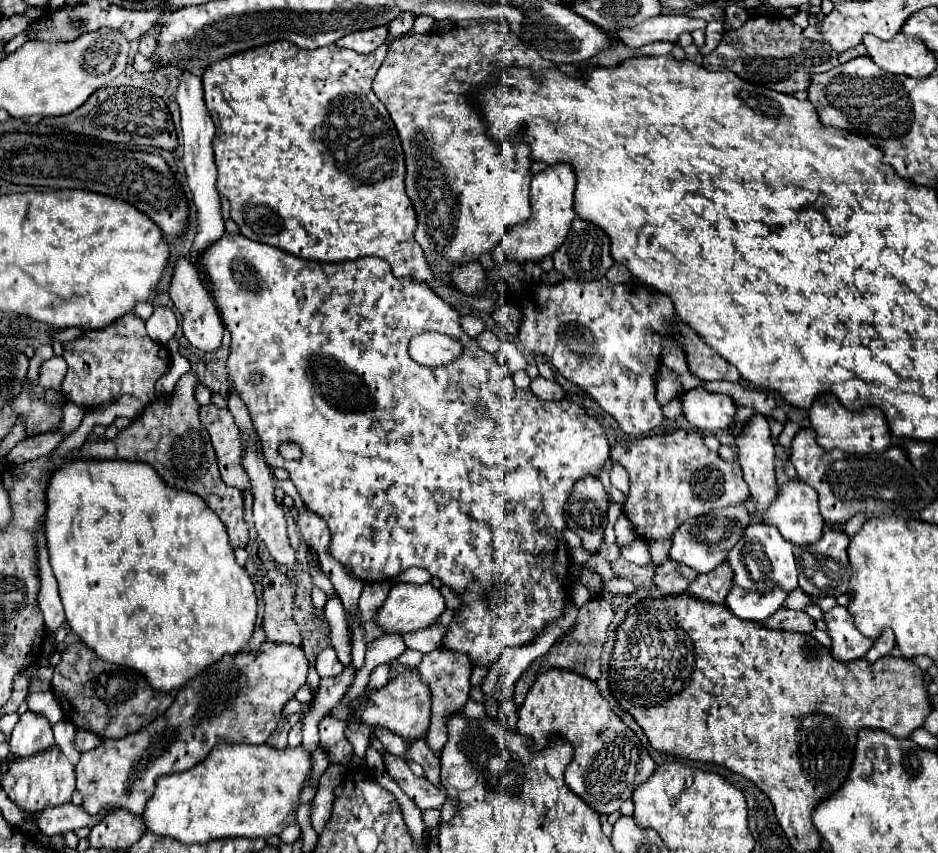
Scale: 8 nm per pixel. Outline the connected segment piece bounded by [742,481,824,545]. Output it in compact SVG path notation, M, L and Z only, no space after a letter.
M788 481L786 485L782 485L778 489L776 499L770 503L770 507L762 515L758 513L756 503L754 503L752 497L744 499L742 505L744 505L744 509L746 509L752 523L766 523L766 525L778 527L782 537L786 541L790 541L792 545L810 545L814 541L820 541L820 537L822 537L824 521L822 521L822 515L818 511L818 493L802 481Z

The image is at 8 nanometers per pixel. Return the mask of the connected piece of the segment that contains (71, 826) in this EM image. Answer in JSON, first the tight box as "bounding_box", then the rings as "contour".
{"bounding_box":[34,803,104,837],"contour":[[[66,803],[66,805],[58,805],[58,809],[46,809],[46,813],[38,813],[38,817],[34,817],[34,823],[44,835],[52,837],[64,831],[74,831],[78,827],[94,827],[96,823],[102,821],[102,817],[104,815],[90,817],[86,815],[84,809]]]}

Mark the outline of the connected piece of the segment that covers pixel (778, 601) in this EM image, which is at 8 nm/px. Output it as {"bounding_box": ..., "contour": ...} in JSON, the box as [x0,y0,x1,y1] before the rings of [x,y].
{"bounding_box":[724,587,788,621],"contour":[[[730,587],[724,605],[740,619],[748,621],[764,621],[774,615],[788,595],[782,589],[770,589],[766,593],[750,593],[748,589]]]}

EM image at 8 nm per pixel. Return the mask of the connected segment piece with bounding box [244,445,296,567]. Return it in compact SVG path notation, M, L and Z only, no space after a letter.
M246 445L246 453L244 453L244 467L246 467L246 473L250 475L250 481L252 481L252 493L254 493L254 525L256 525L258 537L264 541L264 545L268 547L268 551L270 551L270 555L274 557L276 563L286 565L286 567L294 567L296 551L294 551L294 549L290 547L290 543L288 543L286 521L284 521L282 507L274 501L272 471L270 471L268 463L264 461L264 457L258 455L254 449L250 449L248 445Z

